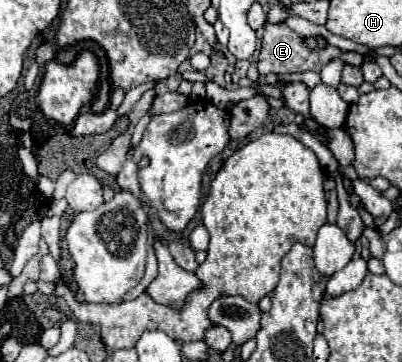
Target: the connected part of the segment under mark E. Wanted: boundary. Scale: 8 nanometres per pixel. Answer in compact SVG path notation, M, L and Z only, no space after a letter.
M266 24L264 36L262 36L262 50L260 50L260 62L258 62L258 72L260 74L296 74L296 72L320 72L332 58L340 56L340 50L336 46L324 46L318 50L310 50L304 44L304 38L290 30L286 24Z

